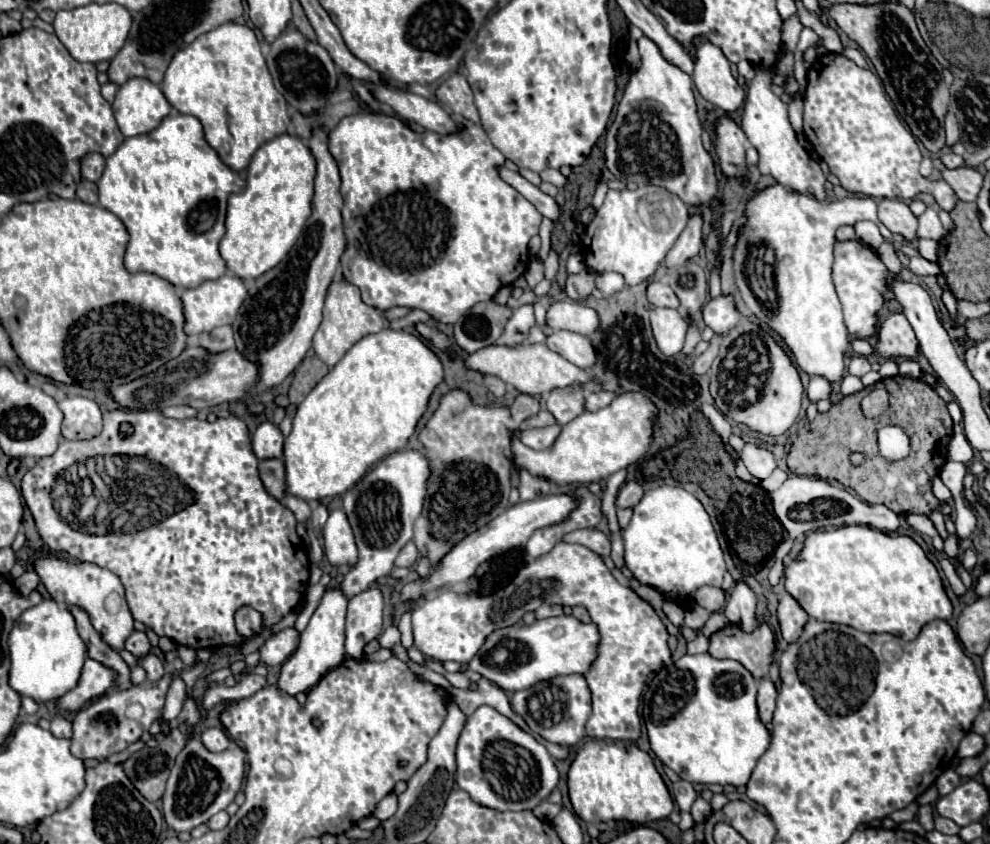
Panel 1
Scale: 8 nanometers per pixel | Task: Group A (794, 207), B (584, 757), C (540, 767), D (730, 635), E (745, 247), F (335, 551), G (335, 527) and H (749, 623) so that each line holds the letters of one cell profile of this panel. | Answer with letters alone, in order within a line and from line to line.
A E
B
C
D
F G
H

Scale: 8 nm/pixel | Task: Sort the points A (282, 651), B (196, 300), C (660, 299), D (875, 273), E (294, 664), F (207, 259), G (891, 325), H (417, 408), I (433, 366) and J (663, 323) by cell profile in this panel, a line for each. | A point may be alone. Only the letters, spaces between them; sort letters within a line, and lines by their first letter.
A
B
C
D
E
F
G
H I
J

